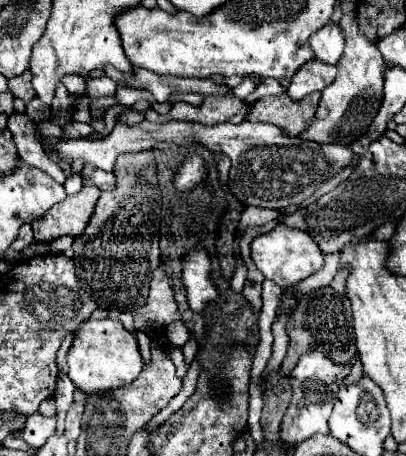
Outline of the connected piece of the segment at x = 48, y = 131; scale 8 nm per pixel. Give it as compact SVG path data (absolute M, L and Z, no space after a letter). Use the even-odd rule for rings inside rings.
M50 120L38 123L37 129L40 135L43 136L44 138L49 137L49 138L61 139L64 136L64 128L55 125Z

